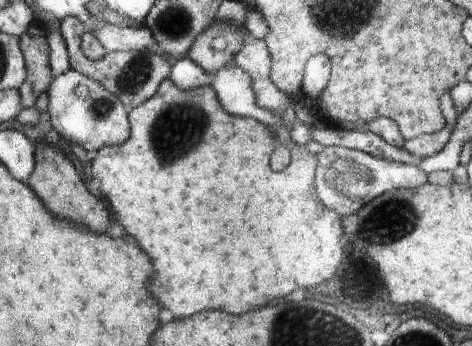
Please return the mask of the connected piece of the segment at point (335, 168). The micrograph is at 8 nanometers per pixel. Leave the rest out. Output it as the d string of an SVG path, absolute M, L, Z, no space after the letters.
M324 145L322 152L317 154L317 160L319 162L316 168L318 196L322 196L322 204L326 204L326 208L334 208L334 212L342 212L342 216L360 212L366 204L377 199L378 196L384 195L385 192L394 189L412 190L429 182L429 175L422 168L418 168L416 164L381 159L359 150L344 147Z

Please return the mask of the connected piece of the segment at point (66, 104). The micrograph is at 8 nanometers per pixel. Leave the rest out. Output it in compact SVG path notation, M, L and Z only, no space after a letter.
M74 69L58 76L48 92L51 124L61 136L71 143L78 143L85 150L101 151L113 145L126 144L133 135L129 110L105 84Z

